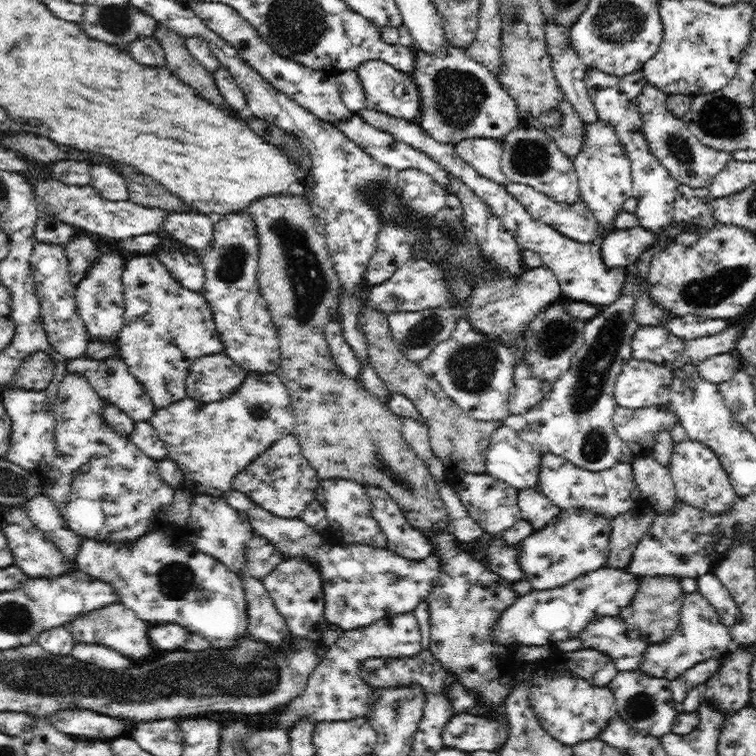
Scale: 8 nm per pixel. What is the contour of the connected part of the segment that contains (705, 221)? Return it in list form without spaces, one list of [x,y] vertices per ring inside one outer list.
[[[679,185],[675,196],[674,219],[678,224],[697,222],[698,232],[682,234],[681,237],[675,238],[675,243],[691,246],[715,226],[712,218],[714,200],[708,189]]]

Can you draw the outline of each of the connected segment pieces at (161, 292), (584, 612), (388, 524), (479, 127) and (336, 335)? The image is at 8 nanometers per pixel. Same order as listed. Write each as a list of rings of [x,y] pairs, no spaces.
[[[135,254],[126,260],[122,282],[125,313],[119,356],[160,409],[187,397],[185,380],[197,358],[222,353],[226,346],[205,295],[182,286],[154,254]]]
[[[606,567],[575,578],[561,587],[532,590],[519,596],[512,606],[498,616],[491,627],[491,636],[498,644],[510,646],[514,642],[528,646],[554,645],[562,640],[578,638],[588,622],[603,615],[619,616],[634,598],[640,595],[642,578],[625,569]]]
[[[366,486],[370,499],[370,513],[386,535],[386,549],[402,558],[421,561],[433,552],[432,544],[421,530],[408,522],[404,511],[393,498],[377,486]]]
[[[446,46],[442,51],[422,50],[415,53],[414,70],[410,72],[419,90],[421,113],[418,123],[435,141],[456,145],[465,138],[494,138],[501,140],[513,128],[523,123],[514,99],[503,89],[496,76],[477,59],[470,58],[466,47]]]
[[[338,320],[326,323],[324,330],[334,363],[348,378],[357,379],[362,370],[360,361],[356,358],[356,353],[344,339],[342,326]]]

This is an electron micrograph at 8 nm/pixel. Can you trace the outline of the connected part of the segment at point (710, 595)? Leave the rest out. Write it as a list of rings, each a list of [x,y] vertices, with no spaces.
[[[708,572],[696,578],[698,592],[710,601],[719,614],[722,624],[730,627],[739,621],[739,608],[729,590],[716,574]]]

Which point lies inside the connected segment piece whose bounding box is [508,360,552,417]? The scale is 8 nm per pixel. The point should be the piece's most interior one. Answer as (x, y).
(527, 390)

